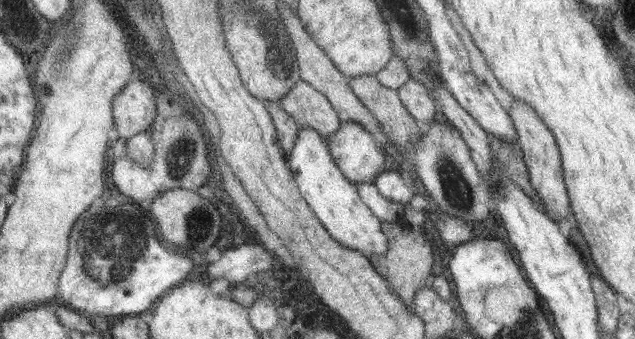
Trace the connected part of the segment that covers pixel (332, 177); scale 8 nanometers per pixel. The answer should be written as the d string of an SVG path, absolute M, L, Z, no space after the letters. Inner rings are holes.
M268 102L268 108L278 126L280 144L290 158L290 166L292 166L292 172L296 174L300 190L304 192L304 198L316 210L316 214L320 216L328 232L332 232L332 236L340 244L362 252L370 260L374 256L390 252L392 242L388 234L384 232L384 222L366 204L364 196L360 196L360 188L352 180L348 180L348 176L338 168L338 164L334 162L330 154L328 138L320 136L320 132L314 128L300 128L298 120L292 114L288 114L280 104L272 106Z

